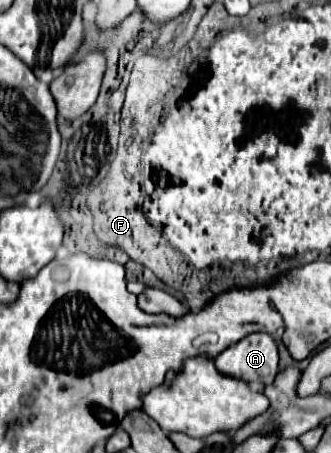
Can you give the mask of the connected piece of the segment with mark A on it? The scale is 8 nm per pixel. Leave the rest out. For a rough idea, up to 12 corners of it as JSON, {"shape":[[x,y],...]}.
{"shape":[[251,333],[215,357],[227,377],[271,385],[277,343]]}

